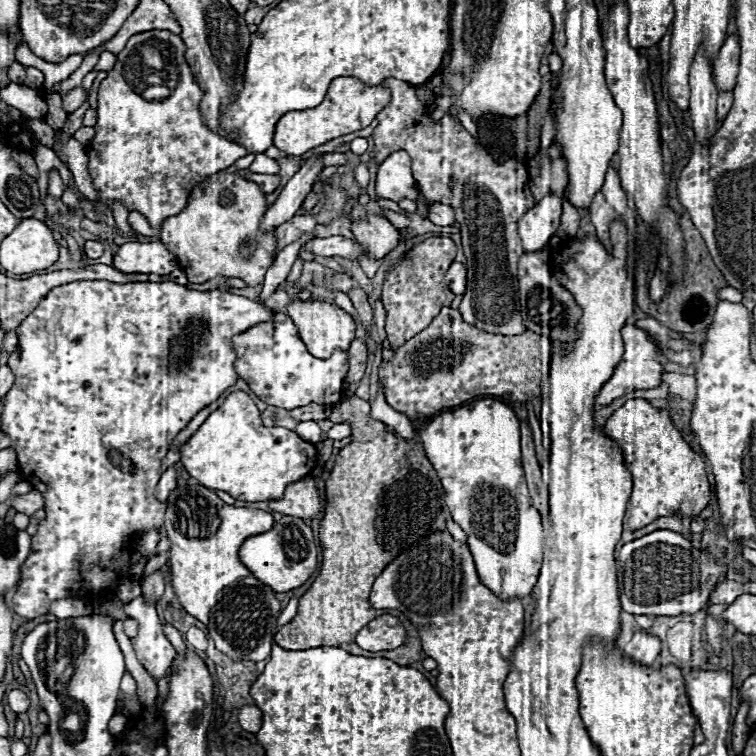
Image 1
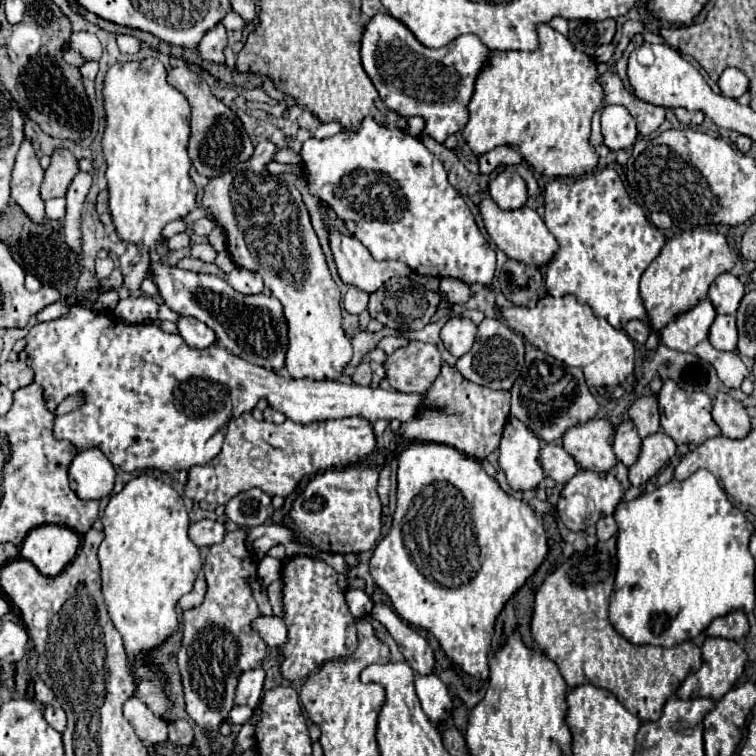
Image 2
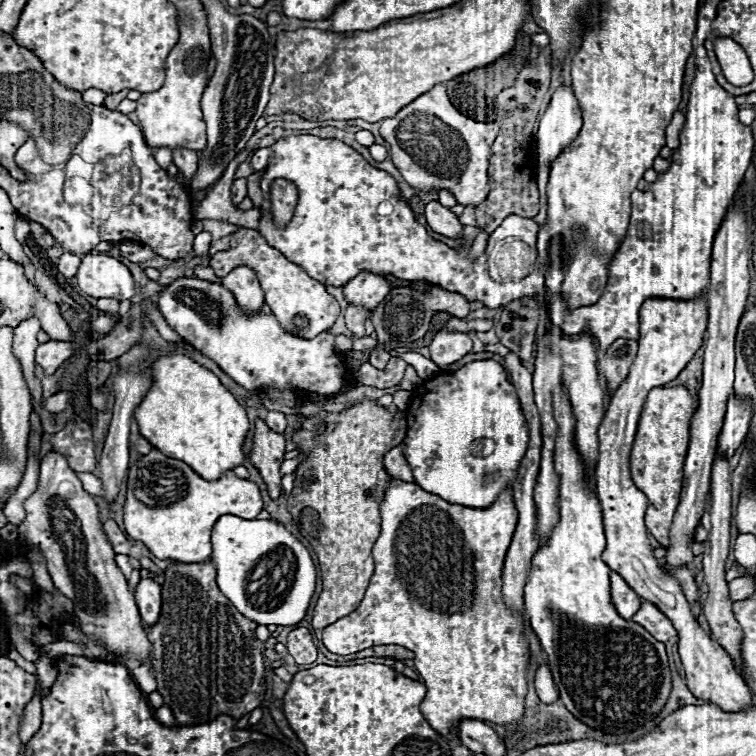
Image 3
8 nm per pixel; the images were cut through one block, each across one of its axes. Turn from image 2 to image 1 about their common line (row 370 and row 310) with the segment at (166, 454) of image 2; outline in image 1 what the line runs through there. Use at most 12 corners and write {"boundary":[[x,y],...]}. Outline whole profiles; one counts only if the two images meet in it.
{"boundary":[[76,280],[2,430],[44,494],[12,612],[126,580],[182,428],[272,310]]}

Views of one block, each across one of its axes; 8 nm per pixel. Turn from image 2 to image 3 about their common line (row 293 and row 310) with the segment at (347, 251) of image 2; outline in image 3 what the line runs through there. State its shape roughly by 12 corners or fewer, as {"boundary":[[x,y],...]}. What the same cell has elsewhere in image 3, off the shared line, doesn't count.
{"boundary":[[360,272],[344,298],[372,312],[388,292],[386,278]]}

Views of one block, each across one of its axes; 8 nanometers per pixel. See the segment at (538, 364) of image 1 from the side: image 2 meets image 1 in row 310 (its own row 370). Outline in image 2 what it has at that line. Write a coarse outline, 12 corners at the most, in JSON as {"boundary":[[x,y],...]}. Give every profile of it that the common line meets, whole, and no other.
{"boundary":[[442,362],[406,442],[484,460],[510,418],[510,392]]}

